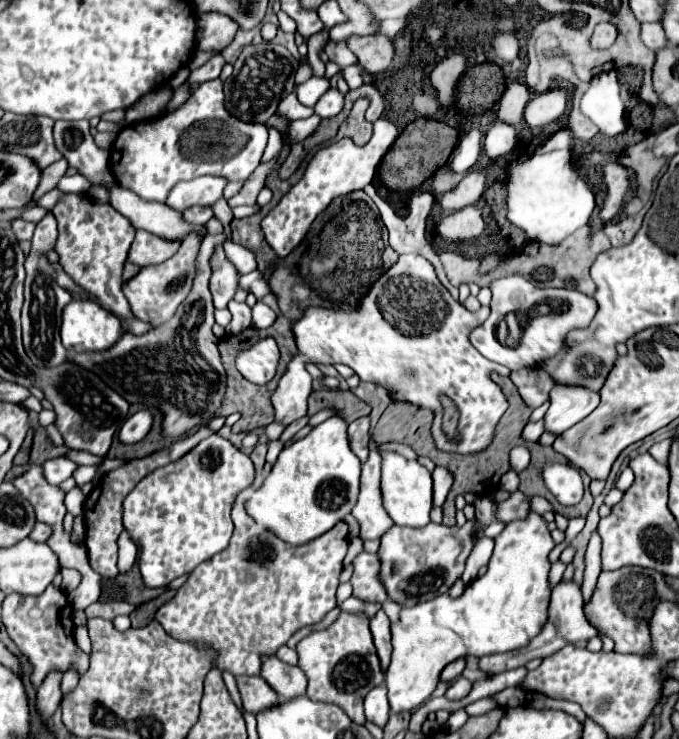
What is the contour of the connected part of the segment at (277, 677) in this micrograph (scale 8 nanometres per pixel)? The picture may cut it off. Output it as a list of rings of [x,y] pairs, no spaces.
[[[275,655],[263,657],[261,677],[269,683],[269,687],[279,695],[281,701],[305,695],[307,677],[303,675],[303,671],[295,665],[285,665]]]

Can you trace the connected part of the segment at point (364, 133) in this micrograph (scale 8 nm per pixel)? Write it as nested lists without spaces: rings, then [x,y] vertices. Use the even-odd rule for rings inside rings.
[[[361,97],[353,103],[353,109],[349,113],[349,117],[343,121],[343,125],[339,127],[337,131],[337,139],[343,139],[343,137],[349,137],[353,139],[357,145],[365,145],[373,133],[373,125],[365,121],[365,111],[369,107],[369,99],[367,97]]]

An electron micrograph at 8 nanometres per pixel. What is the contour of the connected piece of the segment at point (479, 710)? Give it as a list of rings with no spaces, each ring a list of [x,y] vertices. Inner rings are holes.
[[[491,696],[469,704],[468,706],[465,707],[465,711],[469,716],[477,716],[482,715],[483,713],[487,713],[487,711],[491,711],[497,707],[500,706],[495,701],[494,697]]]

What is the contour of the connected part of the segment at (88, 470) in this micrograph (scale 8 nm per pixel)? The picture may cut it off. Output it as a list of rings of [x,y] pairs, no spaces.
[[[81,465],[81,469],[79,471],[75,471],[75,481],[79,483],[79,485],[85,485],[85,483],[91,483],[93,481],[93,477],[95,477],[95,473],[97,473],[97,467],[87,467],[87,465]]]

